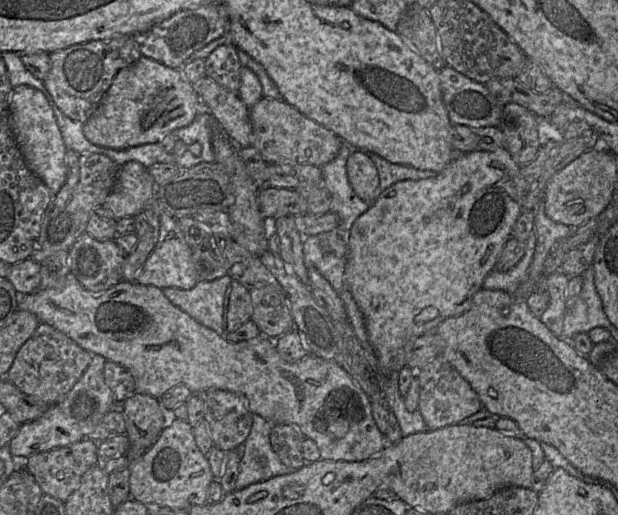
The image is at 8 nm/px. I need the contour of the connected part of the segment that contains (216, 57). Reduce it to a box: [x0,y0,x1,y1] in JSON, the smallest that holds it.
[204,44,240,93]

